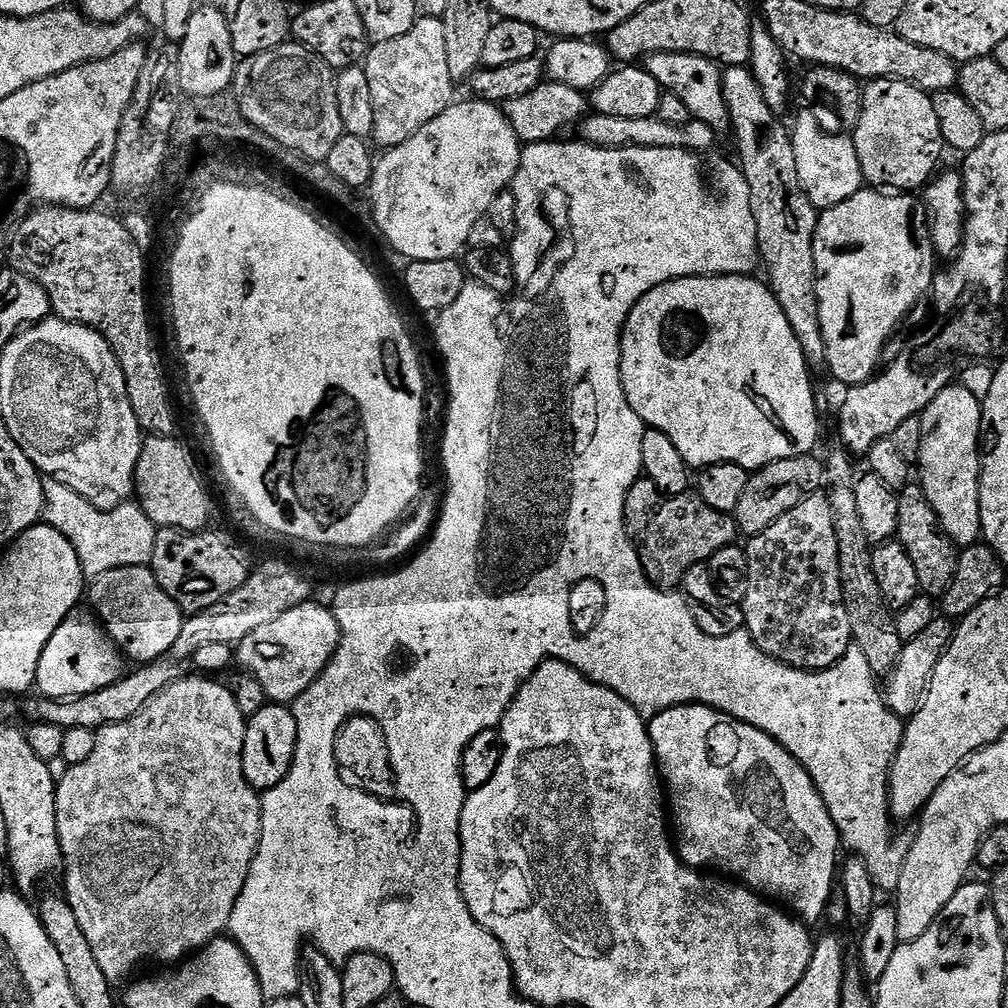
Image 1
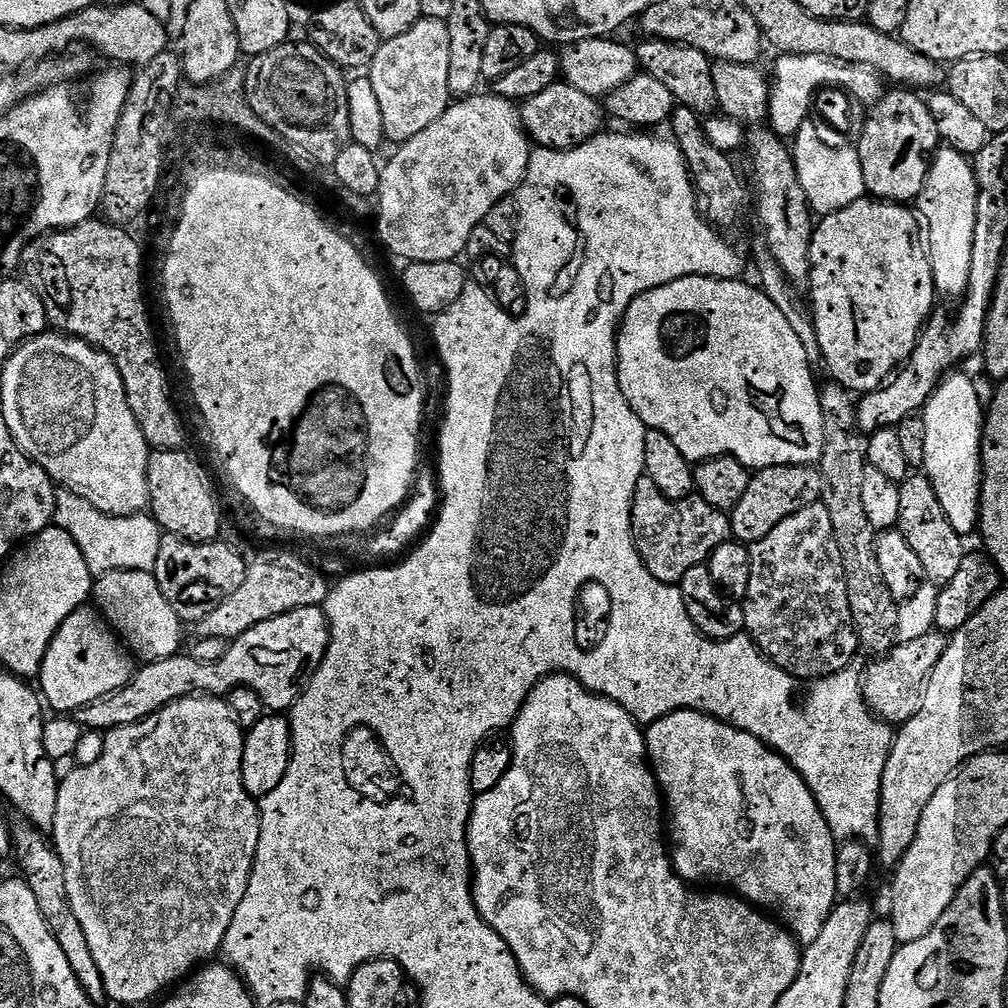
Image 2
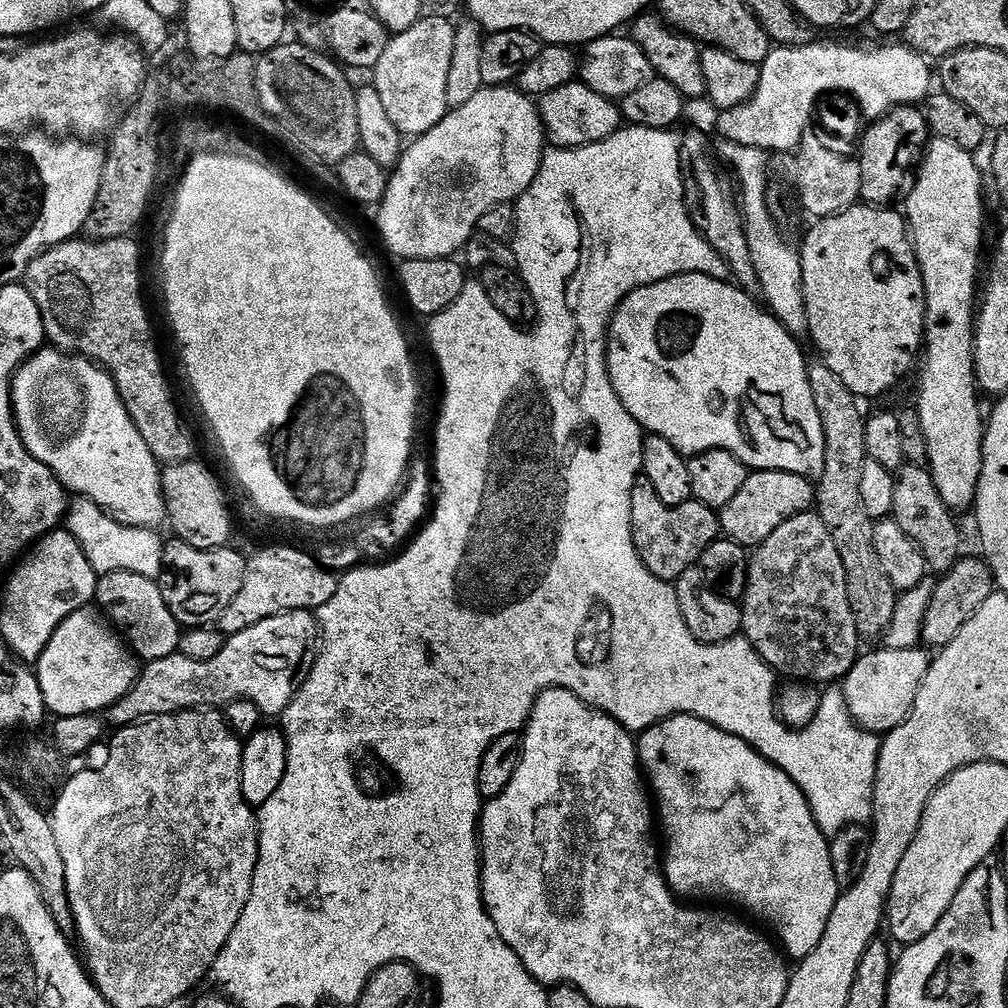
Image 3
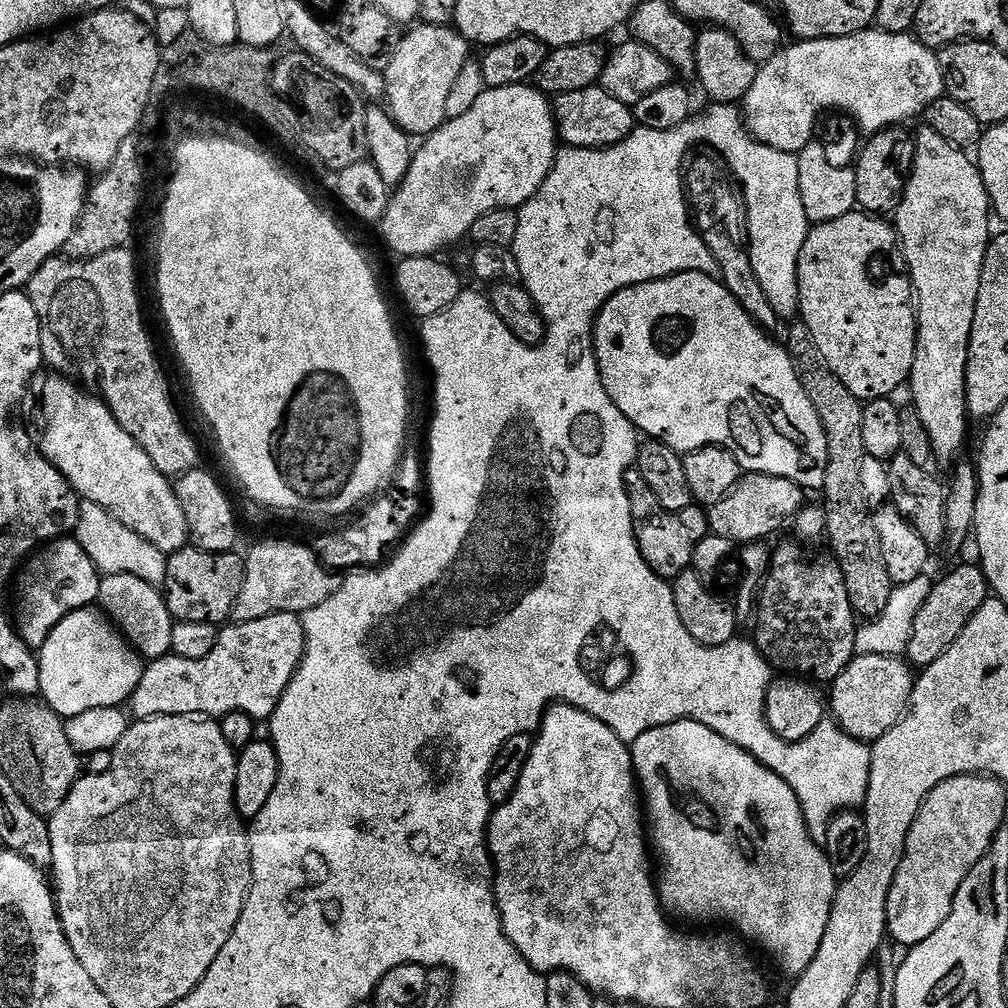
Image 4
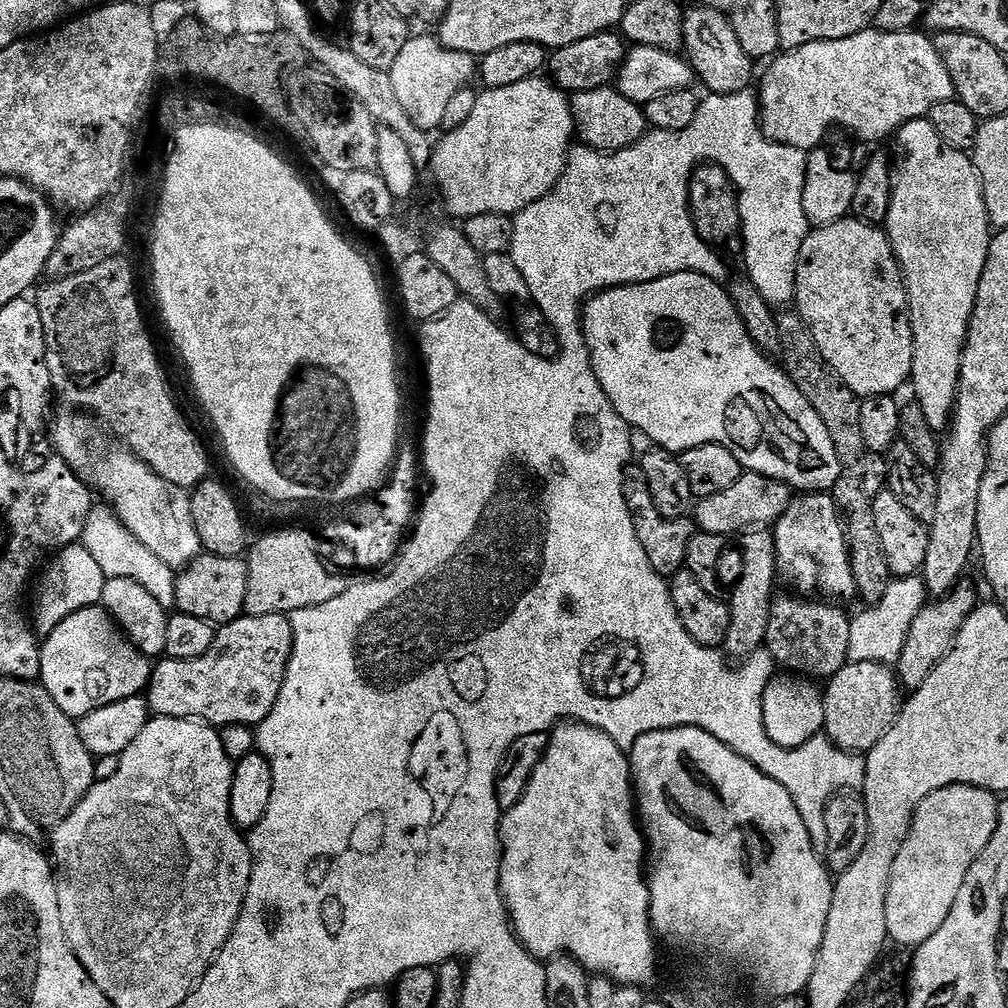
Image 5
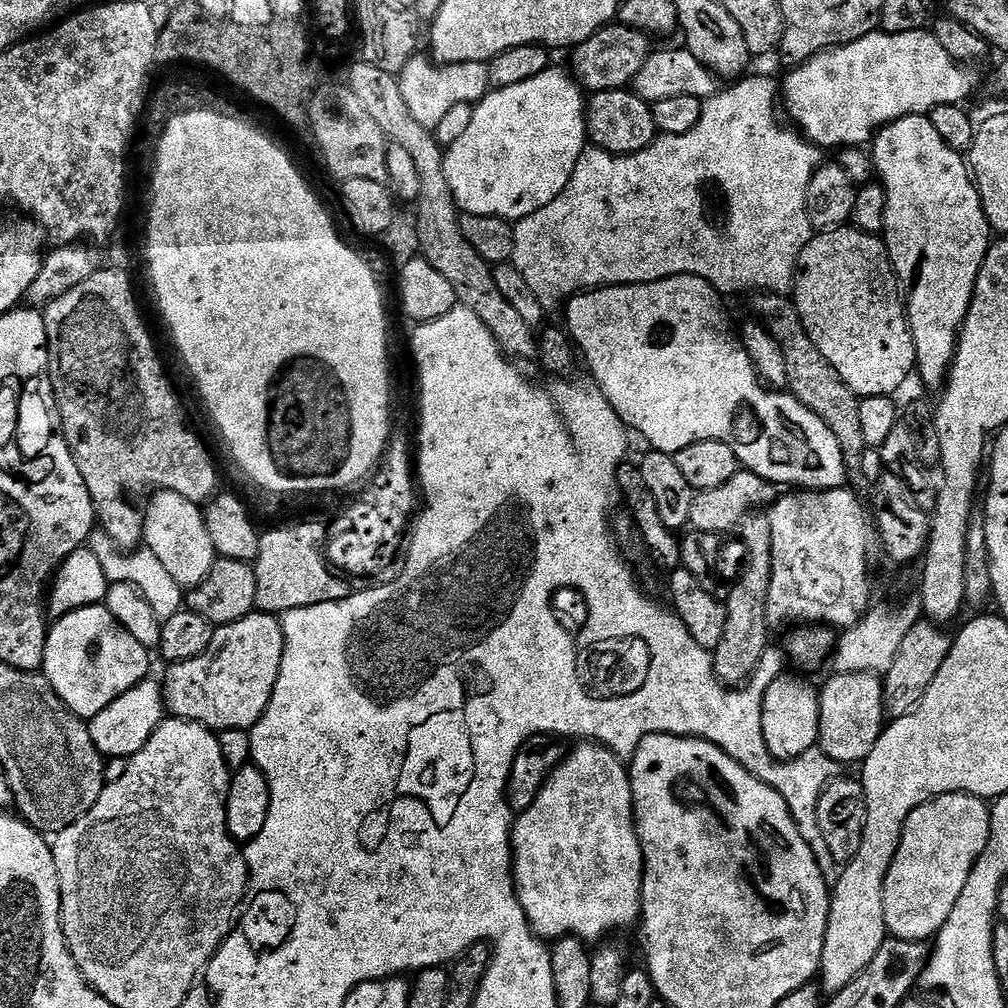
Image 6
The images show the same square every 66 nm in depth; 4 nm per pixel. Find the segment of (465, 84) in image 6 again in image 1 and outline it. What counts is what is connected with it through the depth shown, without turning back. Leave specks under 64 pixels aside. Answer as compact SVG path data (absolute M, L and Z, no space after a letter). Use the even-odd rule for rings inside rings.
M424 16L417 19L416 24L402 38L390 38L390 42L372 44L366 63L363 65L370 78L370 98L374 98L374 130L373 141L381 144L381 149L396 148L406 138L418 134L426 122L438 118L442 110L446 110L454 102L452 88L454 81L450 78L450 66L446 63L446 30L443 19Z

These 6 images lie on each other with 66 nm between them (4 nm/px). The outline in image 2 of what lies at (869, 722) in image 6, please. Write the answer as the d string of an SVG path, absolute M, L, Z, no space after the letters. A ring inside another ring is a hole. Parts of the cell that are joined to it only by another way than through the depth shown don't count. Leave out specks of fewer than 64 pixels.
M932 632L914 641L897 643L888 653L873 659L872 665L863 669L863 690L865 702L871 712L889 726L905 724L918 710L922 710L922 698L926 698L926 686L934 666L948 649L949 637L945 633Z

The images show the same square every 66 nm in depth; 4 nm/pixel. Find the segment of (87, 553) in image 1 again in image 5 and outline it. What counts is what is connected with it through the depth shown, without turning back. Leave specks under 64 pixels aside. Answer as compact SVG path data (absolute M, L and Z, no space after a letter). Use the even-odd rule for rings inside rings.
M93 503L90 514L86 518L86 526L82 543L86 550L90 550L90 555L98 561L98 567L102 570L105 578L130 578L138 582L138 586L143 586L158 598L158 606L166 610L175 609L176 606L176 577L177 573L162 558L157 558L147 546L142 546L134 534L120 519L117 518L115 511L107 503Z

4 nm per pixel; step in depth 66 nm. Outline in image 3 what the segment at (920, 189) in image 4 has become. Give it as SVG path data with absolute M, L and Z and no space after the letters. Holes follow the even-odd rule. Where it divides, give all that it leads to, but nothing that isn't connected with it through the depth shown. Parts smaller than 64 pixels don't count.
M929 139L924 150L924 161L916 173L916 185L906 201L906 219L916 248L916 263L922 270L926 318L924 319L924 345L922 364L924 373L920 376L920 404L918 411L922 430L926 434L928 463L926 465L942 494L942 502L954 514L961 514L976 503L976 491L980 471L984 465L985 417L980 417L980 400L976 387L976 358L974 355L974 317L978 312L978 284L976 275L980 272L980 251L984 248L984 184L980 181L977 157L954 146L954 142Z

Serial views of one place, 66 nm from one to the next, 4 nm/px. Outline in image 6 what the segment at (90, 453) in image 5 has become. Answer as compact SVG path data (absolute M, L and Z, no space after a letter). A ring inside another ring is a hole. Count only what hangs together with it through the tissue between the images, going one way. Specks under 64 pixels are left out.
M162 492L151 493L152 501L148 509L143 509L144 539L143 543L166 566L167 572L178 582L180 587L191 590L198 587L210 574L217 562L216 547L210 542L210 532L206 530L206 522L201 505L182 498L182 494Z

